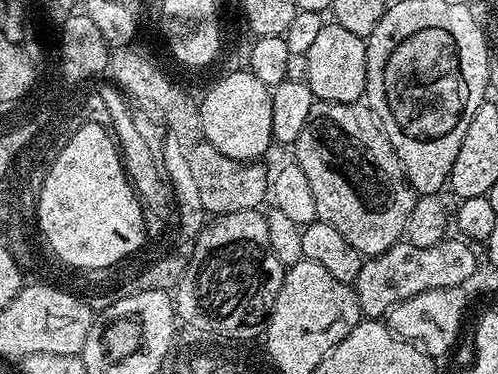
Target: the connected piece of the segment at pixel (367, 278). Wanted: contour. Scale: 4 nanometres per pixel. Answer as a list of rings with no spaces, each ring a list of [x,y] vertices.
[[[448,236],[441,243],[433,243],[433,247],[413,247],[404,239],[381,255],[366,258],[361,275],[357,275],[353,282],[360,314],[367,319],[379,319],[390,313],[397,303],[413,299],[413,295],[421,295],[421,291],[466,286],[474,273],[477,253],[471,250],[474,248],[466,240],[454,236]]]

